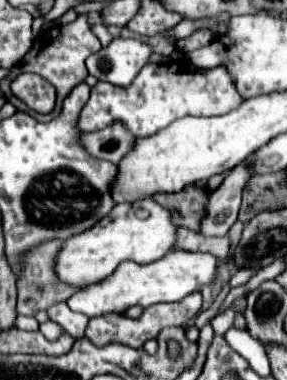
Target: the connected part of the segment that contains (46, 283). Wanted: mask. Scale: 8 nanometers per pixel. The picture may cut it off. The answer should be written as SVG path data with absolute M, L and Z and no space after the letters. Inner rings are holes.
M49 241L47 245L39 245L31 257L27 257L27 269L23 269L23 277L17 281L17 313L33 315L39 309L47 309L47 305L67 301L71 293L83 289L63 283L55 273L55 259L59 255L61 241Z

